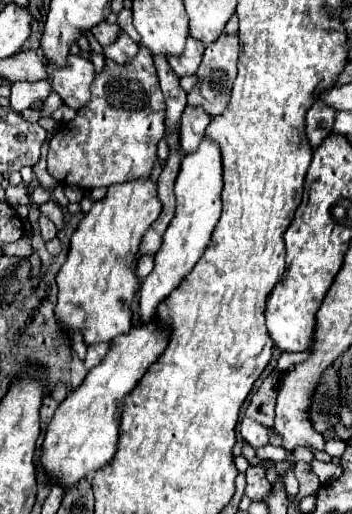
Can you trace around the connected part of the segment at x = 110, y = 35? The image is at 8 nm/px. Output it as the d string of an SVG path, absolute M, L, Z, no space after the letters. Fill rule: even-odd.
M103 21L101 25L93 27L91 33L93 33L93 37L105 47L105 45L109 45L109 43L113 43L113 41L117 39L117 35L119 35L119 25L117 25L117 23L107 23L107 21Z

